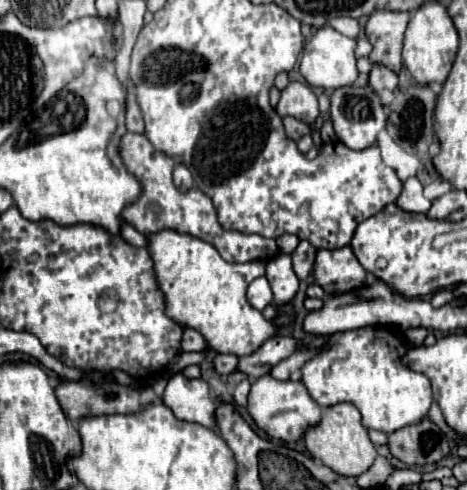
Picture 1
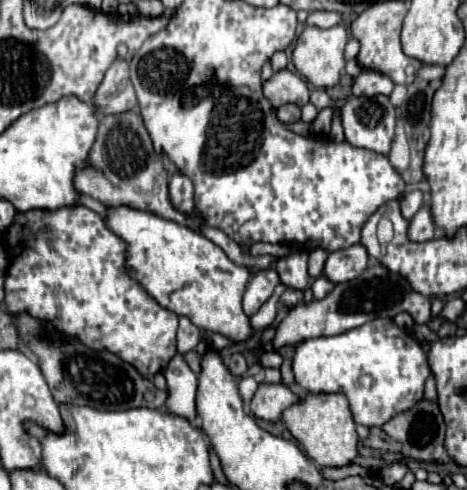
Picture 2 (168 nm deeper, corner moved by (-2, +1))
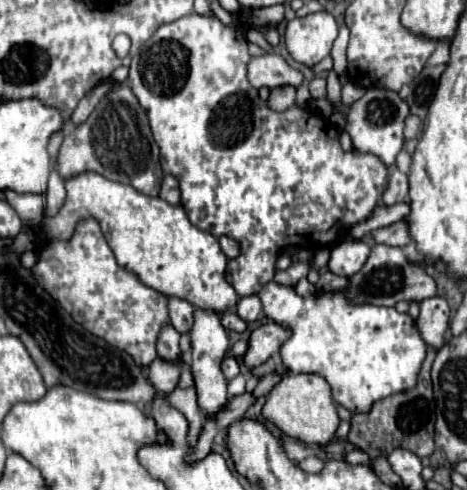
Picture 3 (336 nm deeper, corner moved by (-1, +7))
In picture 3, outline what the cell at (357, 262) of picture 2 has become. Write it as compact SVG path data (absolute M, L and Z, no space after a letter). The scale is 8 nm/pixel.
M345 241L339 243L333 251L331 251L331 259L329 259L329 269L335 275L341 277L351 277L355 275L367 261L371 247L363 241Z

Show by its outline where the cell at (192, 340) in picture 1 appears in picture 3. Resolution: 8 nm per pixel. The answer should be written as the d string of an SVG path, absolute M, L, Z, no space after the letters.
M169 297L169 319L179 333L187 333L193 325L193 305L179 297Z

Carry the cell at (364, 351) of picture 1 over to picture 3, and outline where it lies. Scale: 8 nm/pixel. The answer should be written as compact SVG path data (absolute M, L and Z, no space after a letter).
M275 281L267 283L257 295L263 303L265 317L277 325L291 329L291 337L281 345L283 365L291 373L321 375L331 385L335 401L347 407L351 413L365 413L371 409L375 401L415 387L427 345L409 313L399 313L395 307L351 303L345 297L345 291L329 291L311 297L299 297L293 285L279 285Z

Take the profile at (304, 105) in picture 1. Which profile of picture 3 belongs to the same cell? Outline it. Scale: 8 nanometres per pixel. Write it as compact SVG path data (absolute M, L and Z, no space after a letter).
M263 53L259 57L251 57L247 65L247 77L255 89L273 89L281 85L299 87L303 83L303 75L297 69L289 67L285 59L277 53Z

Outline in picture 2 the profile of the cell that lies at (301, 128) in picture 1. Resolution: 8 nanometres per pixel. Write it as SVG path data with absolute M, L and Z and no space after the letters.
M288 103L288 105L284 105L284 107L278 107L276 115L278 115L278 119L280 119L284 125L290 125L290 123L300 121L300 107Z

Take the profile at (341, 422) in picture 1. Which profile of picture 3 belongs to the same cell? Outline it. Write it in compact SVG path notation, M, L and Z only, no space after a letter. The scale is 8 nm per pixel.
M287 373L287 375L283 375L283 379L271 389L261 413L283 435L289 435L289 437L299 439L309 445L329 443L335 435L337 425L339 425L339 415L337 415L333 399L331 399L331 387L321 375L315 375L315 373L299 373L299 375Z

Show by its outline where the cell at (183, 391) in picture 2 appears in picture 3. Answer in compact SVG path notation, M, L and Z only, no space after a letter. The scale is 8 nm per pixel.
M165 325L157 337L157 353L167 361L177 361L179 357L179 333L173 325Z

